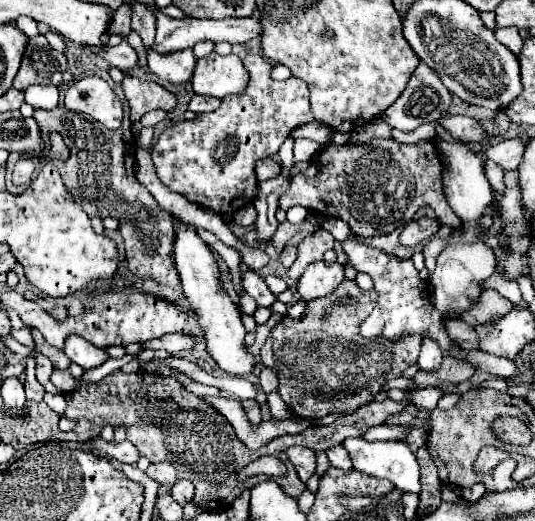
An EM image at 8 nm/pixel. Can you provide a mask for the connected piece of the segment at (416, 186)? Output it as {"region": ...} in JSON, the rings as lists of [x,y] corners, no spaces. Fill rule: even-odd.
{"region":[[[374,140],[370,148],[328,144],[326,152],[322,150],[306,172],[292,176],[288,192],[280,196],[280,208],[288,210],[300,204],[312,212],[348,222],[352,232],[360,238],[372,238],[406,226],[418,208],[432,206],[438,208],[438,218],[444,218],[446,226],[456,230],[462,220],[446,202],[442,192],[442,164],[436,156],[438,150],[428,140],[416,144]]]}

